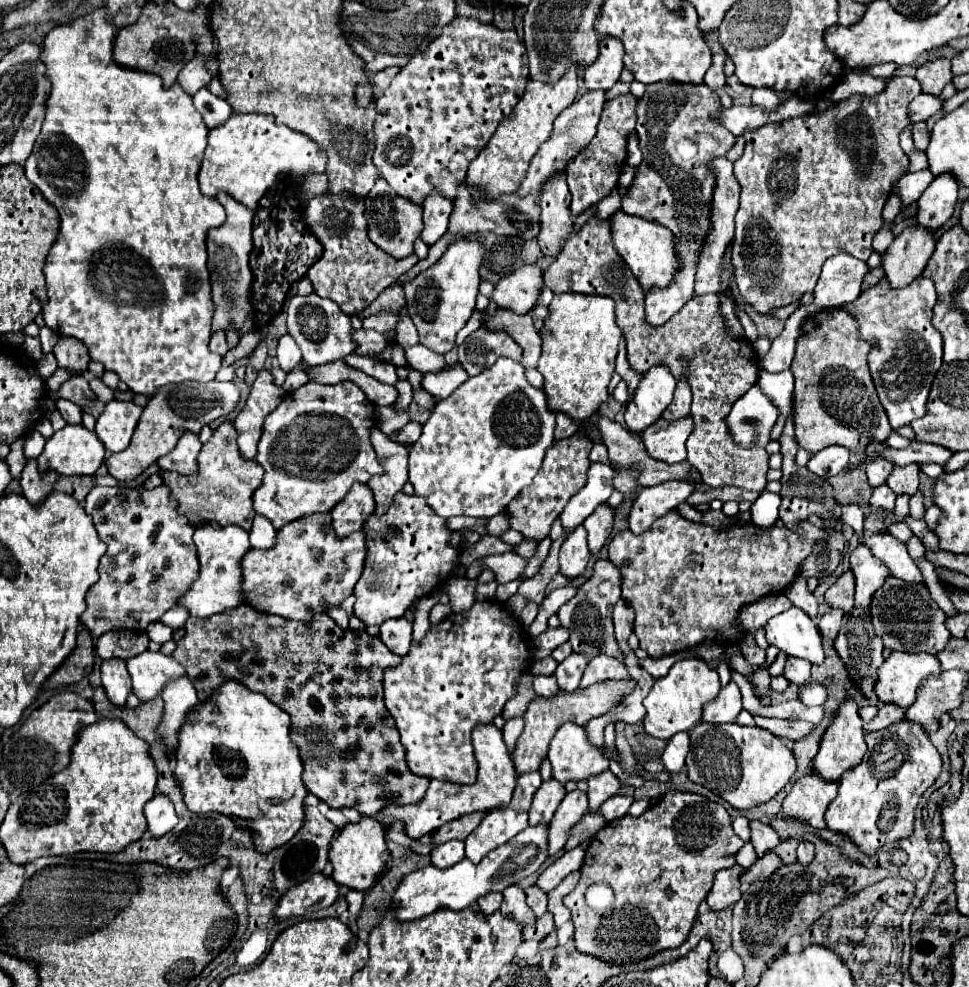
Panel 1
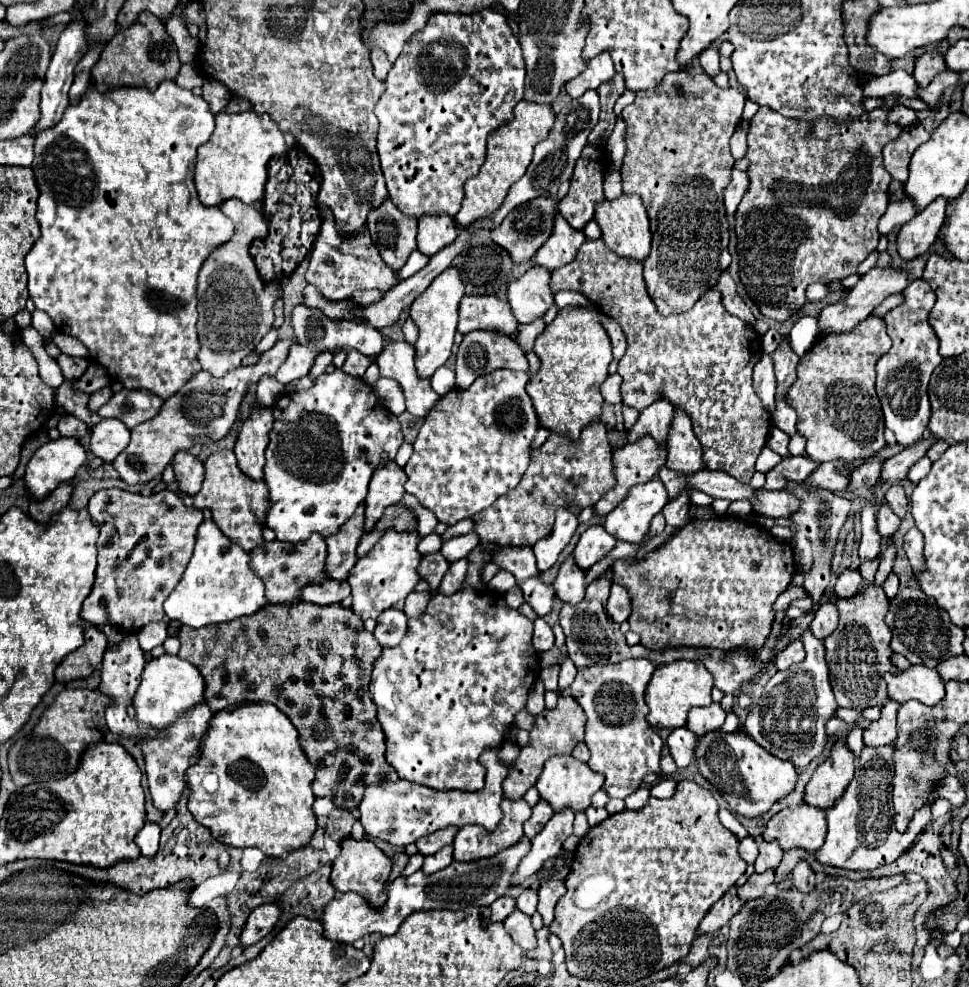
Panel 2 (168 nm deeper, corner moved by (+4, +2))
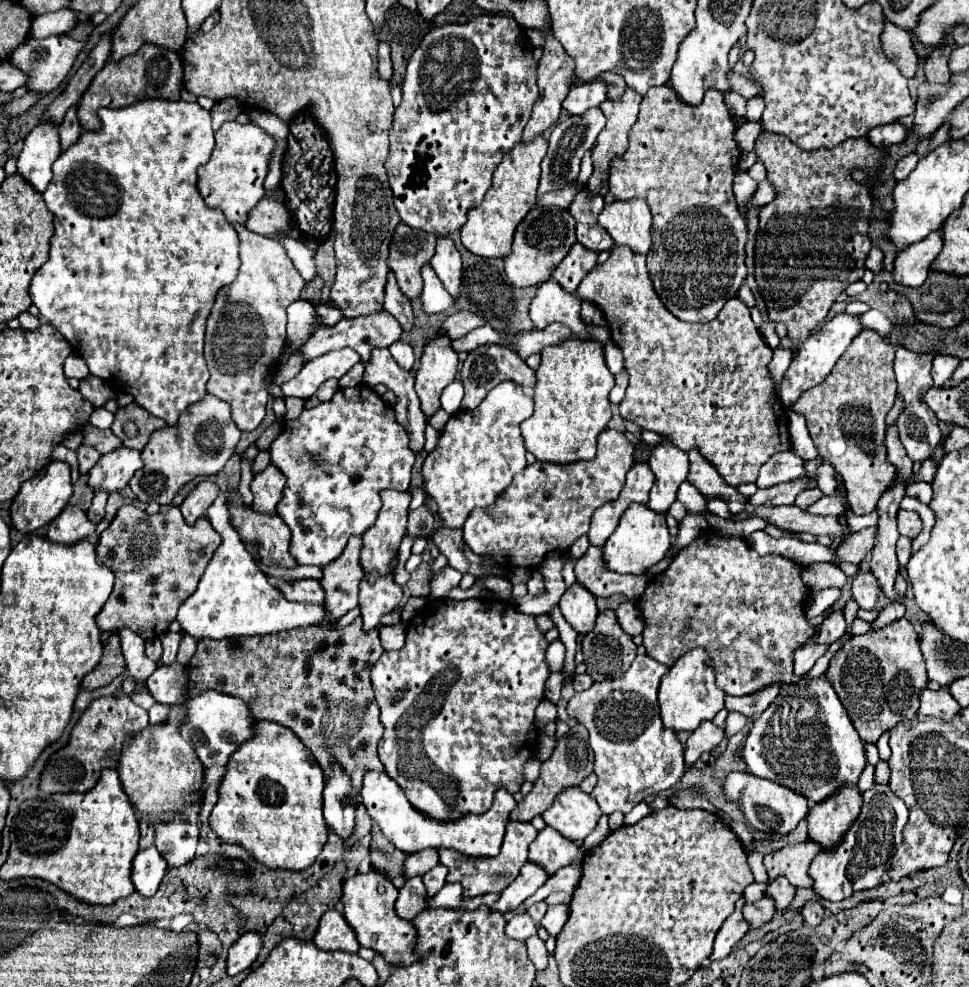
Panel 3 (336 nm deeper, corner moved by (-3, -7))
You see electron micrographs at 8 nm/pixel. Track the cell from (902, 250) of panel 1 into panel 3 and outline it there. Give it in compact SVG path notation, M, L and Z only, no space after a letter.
M841 312L835 318L831 318L821 330L811 334L809 340L803 344L803 348L799 348L799 356L795 356L795 360L791 362L791 368L787 370L787 376L781 384L779 398L781 398L783 406L789 408L805 390L823 382L827 378L827 374L833 370L833 366L837 364L837 360L841 358L841 354L851 346L851 342L855 340L855 336L861 330L863 330L863 324L859 324L859 316L851 316L847 312Z

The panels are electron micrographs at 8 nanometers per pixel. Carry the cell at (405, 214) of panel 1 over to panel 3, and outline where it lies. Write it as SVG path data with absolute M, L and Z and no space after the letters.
M403 222L395 228L389 244L387 264L395 272L399 288L407 298L417 298L421 294L423 280L419 270L435 254L435 242L435 234L411 228Z

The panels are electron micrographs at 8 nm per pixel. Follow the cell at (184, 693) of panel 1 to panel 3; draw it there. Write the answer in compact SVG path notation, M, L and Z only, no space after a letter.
M199 808L175 824L155 824L155 846L161 856L167 860L169 868L181 866L195 858L199 844Z

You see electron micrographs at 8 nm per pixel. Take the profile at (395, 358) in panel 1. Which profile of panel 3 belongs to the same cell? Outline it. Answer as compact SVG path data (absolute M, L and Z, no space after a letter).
M331 378L331 380L327 380L327 382L323 382L321 386L319 386L319 390L311 396L311 398L307 398L307 402L305 402L305 406L307 408L313 408L313 406L317 406L317 404L321 404L321 402L325 402L325 400L329 400L335 392L339 390L339 380L335 380L335 378Z

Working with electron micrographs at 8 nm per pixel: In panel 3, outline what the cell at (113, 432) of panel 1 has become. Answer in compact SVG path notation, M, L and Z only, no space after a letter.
M119 446L99 458L99 462L89 470L87 484L93 488L103 488L105 492L119 492L127 486L127 482L139 468L139 452L135 452L133 448Z

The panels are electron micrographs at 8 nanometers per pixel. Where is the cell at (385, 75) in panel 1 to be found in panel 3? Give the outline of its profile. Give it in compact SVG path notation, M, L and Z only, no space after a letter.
M385 42L379 44L379 66L377 66L377 72L383 80L391 80L391 74L393 74L393 68L391 68L391 56L389 56L389 48Z

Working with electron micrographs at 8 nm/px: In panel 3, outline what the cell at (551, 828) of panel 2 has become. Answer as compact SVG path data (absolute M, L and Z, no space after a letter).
M527 860L527 864L523 864L517 880L513 880L503 892L501 898L493 904L491 910L497 910L501 914L515 910L519 904L523 904L541 884L547 882L547 872L543 872L543 868L539 868L539 864L531 864L531 860Z

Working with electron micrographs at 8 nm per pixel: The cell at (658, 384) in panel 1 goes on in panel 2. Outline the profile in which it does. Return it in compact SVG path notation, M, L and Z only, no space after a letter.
M658 399L658 403L652 403L644 411L640 411L640 419L628 431L628 441L636 443L640 437L650 435L658 445L664 445L668 441L672 419L674 419L672 405L666 399Z

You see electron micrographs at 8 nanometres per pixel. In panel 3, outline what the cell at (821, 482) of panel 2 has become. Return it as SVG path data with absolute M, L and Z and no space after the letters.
M815 486L815 488L809 488L809 490L805 490L805 492L801 492L799 496L797 496L797 500L795 500L795 504L799 506L799 508L803 508L805 510L805 506L809 506L809 504L813 504L813 502L817 502L819 498L823 498L823 492Z

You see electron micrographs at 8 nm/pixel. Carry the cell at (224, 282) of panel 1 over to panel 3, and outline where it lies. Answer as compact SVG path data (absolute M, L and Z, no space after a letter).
M235 224L235 230L241 238L239 276L219 290L207 318L205 360L211 374L207 392L227 400L233 408L235 424L243 432L249 432L265 416L269 390L263 378L281 356L287 326L285 310L299 298L305 282L277 238L259 236L245 228L245 224Z

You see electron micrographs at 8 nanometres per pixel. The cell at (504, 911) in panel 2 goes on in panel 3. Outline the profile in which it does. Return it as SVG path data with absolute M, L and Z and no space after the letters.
M515 914L515 916L507 922L505 932L507 932L509 938L515 938L515 940L525 942L529 936L537 934L537 924L535 924L527 914Z

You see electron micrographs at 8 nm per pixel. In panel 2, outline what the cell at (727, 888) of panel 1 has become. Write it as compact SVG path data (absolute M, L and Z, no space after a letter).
M732 887L732 891L728 891L728 895L724 895L716 907L712 907L712 911L708 911L708 915L702 919L700 923L700 935L714 935L716 931L720 931L720 927L724 927L742 907L742 901L736 895L736 887Z

